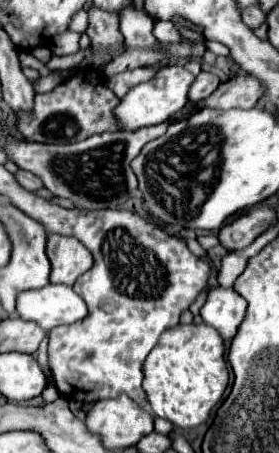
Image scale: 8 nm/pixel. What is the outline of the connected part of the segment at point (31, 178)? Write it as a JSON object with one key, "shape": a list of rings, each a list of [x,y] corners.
{"shape":[[[18,171],[16,173],[16,179],[18,179],[18,183],[22,185],[22,187],[26,187],[28,191],[40,191],[40,189],[44,189],[44,183],[34,175],[34,173],[30,173],[30,171]]]}

